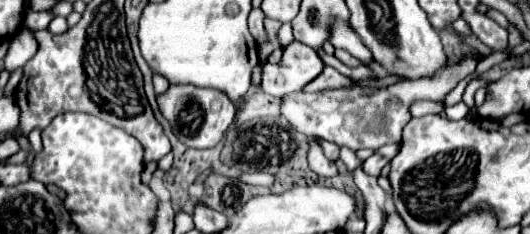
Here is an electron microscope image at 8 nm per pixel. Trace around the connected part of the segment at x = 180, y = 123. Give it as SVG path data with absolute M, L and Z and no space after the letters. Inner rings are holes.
M171 84L167 92L157 94L157 104L161 114L173 128L173 134L191 148L213 148L221 142L225 130L235 118L235 104L225 92L215 92L209 88L195 86L177 86Z

